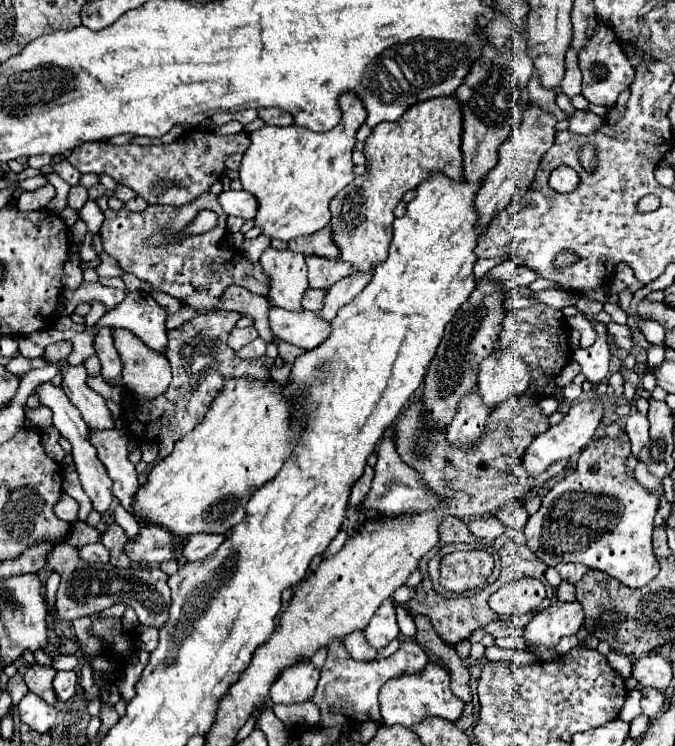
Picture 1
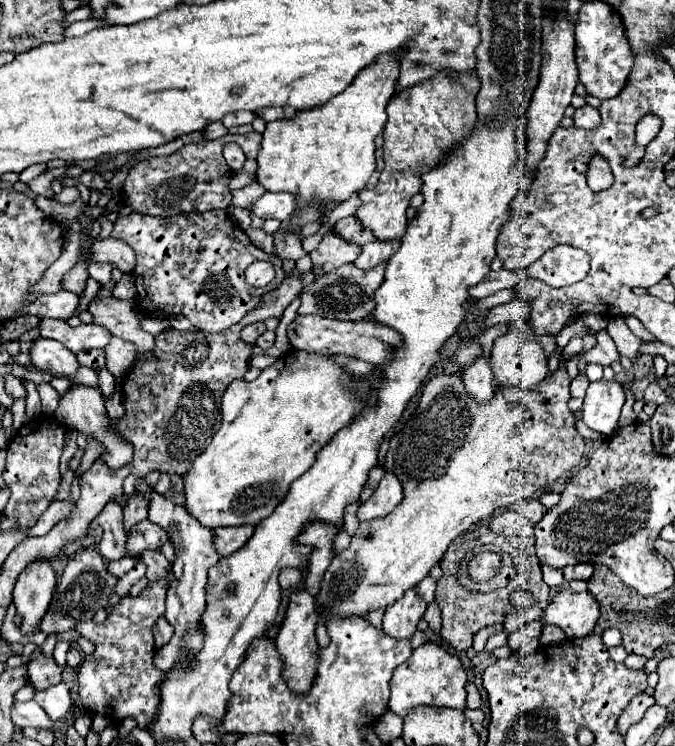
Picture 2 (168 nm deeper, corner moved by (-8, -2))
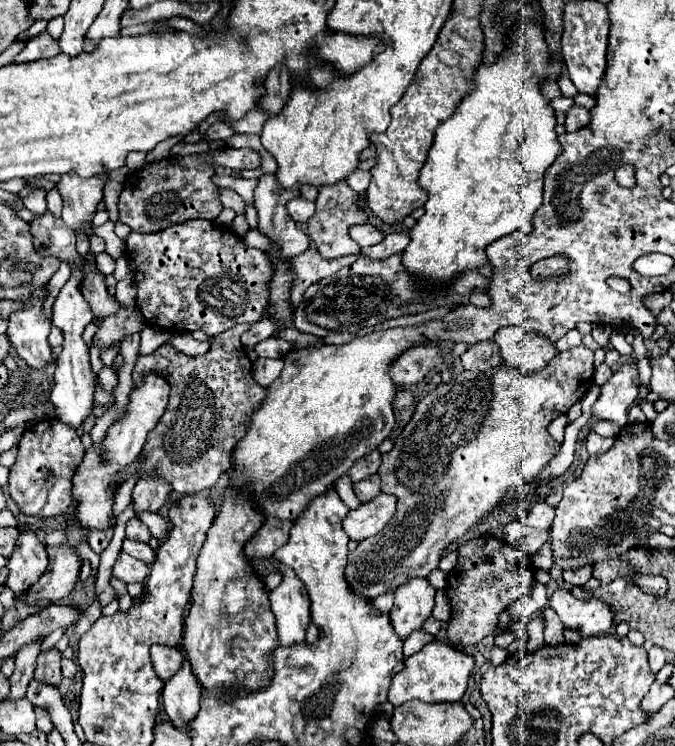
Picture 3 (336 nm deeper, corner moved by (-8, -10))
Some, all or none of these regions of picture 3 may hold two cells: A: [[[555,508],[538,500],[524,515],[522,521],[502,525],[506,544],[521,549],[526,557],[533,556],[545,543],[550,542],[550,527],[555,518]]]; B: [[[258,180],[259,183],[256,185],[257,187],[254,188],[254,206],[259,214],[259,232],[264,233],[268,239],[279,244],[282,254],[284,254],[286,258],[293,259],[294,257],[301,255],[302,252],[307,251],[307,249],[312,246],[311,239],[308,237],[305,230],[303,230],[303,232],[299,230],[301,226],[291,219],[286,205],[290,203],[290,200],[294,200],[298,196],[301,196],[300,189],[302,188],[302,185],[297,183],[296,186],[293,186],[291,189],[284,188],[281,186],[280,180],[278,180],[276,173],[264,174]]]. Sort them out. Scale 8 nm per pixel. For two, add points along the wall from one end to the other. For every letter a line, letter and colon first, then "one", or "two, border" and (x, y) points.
A: two, border (521, 521), (531, 527), (549, 529)
B: one

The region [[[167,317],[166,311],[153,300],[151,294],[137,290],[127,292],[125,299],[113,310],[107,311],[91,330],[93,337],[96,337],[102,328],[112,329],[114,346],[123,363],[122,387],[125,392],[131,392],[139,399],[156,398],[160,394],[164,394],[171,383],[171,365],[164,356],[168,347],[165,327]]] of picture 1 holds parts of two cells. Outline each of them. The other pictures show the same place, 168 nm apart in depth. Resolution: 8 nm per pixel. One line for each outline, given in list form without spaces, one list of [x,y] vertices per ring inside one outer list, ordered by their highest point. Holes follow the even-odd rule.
[[[139,290],[127,292],[120,304],[99,319],[91,334],[96,337],[106,327],[126,328],[141,338],[149,349],[164,354],[168,347],[167,317],[166,311],[153,300],[151,294]]]
[[[114,328],[112,331],[114,346],[123,363],[122,387],[124,387],[125,392],[131,392],[139,399],[147,400],[164,394],[172,380],[171,365],[169,365],[166,356],[157,353],[156,350],[149,349],[149,346],[146,346],[141,338],[137,337],[131,330]]]

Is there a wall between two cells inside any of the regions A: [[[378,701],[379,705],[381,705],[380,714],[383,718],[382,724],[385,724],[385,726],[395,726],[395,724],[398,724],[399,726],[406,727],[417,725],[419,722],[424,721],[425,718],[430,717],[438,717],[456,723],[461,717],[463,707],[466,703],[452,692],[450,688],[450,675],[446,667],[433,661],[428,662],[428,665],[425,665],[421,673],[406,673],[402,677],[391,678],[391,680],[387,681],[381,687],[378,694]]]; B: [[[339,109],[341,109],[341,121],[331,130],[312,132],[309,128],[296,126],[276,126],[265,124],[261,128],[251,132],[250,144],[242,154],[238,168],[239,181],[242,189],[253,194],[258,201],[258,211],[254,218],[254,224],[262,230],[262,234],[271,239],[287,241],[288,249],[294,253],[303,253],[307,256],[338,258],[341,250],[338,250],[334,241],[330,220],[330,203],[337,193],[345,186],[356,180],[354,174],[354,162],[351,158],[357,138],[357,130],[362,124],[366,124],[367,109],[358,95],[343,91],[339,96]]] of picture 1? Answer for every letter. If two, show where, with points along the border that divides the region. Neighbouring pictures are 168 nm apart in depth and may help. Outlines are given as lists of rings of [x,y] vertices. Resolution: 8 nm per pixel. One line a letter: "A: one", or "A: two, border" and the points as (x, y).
A: one
B: two, border (329, 225), (327, 224), (313, 233), (293, 237), (288, 242)

